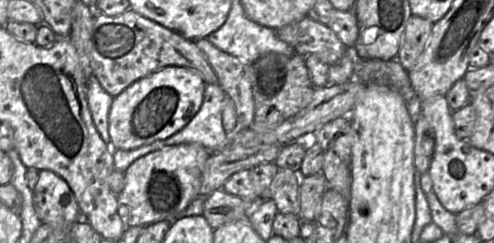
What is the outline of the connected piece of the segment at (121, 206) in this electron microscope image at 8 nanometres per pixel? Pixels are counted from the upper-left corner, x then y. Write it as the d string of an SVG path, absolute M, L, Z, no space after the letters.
M200 144L165 147L138 158L124 172L124 187L117 195L118 214L126 226L149 226L174 221L199 197L205 164L211 152Z

